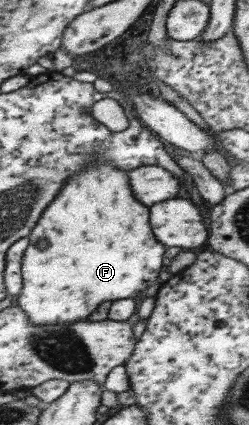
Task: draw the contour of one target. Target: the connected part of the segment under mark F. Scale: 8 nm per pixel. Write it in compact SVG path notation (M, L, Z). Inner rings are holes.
M100 159L90 166L68 180L62 195L50 203L48 211L43 211L44 219L40 219L36 231L29 235L32 247L28 247L24 256L24 291L17 296L17 304L28 313L32 325L78 323L78 319L88 319L106 301L128 299L146 291L166 268L166 247L152 233L150 209L130 189L130 173Z

